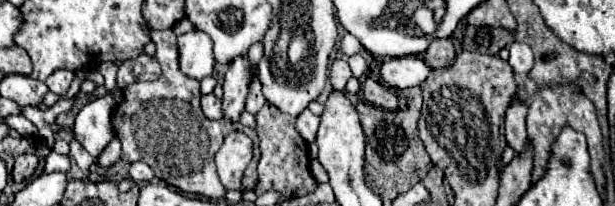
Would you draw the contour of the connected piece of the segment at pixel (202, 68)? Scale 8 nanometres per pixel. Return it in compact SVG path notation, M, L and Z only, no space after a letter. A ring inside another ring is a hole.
M189 31L179 37L179 69L191 77L201 81L213 73L213 41L207 33Z

